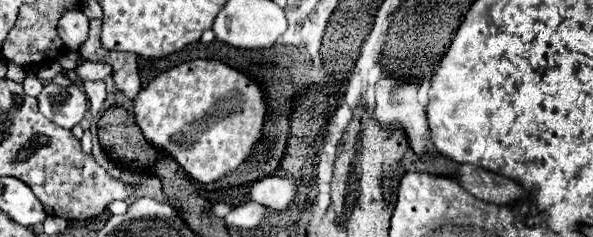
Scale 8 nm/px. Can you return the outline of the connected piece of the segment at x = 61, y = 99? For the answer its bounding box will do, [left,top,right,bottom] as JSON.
[37,82,87,130]

